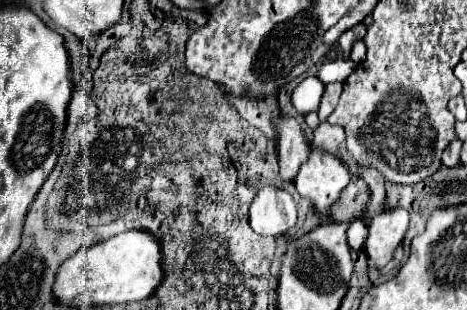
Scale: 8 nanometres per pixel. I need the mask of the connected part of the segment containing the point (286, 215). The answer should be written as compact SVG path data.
M260 187L250 205L248 217L254 233L280 237L296 225L296 205L286 191Z

